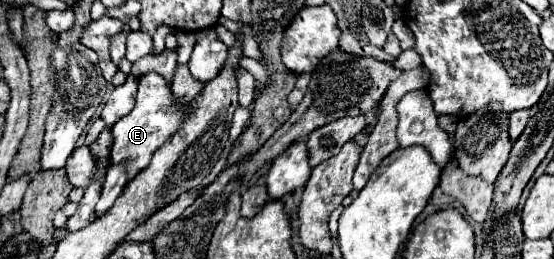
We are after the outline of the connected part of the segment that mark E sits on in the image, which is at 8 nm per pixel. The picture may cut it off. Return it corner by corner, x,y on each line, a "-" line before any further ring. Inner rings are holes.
153,72
141,76
133,110
111,126
111,134
113,134
113,146
111,146
111,156
109,156
111,164
127,160
127,174
129,178
133,178
139,170
143,170
149,164
153,152
177,130
177,126
181,124
183,112
185,108
175,104
171,96
171,88
161,76

